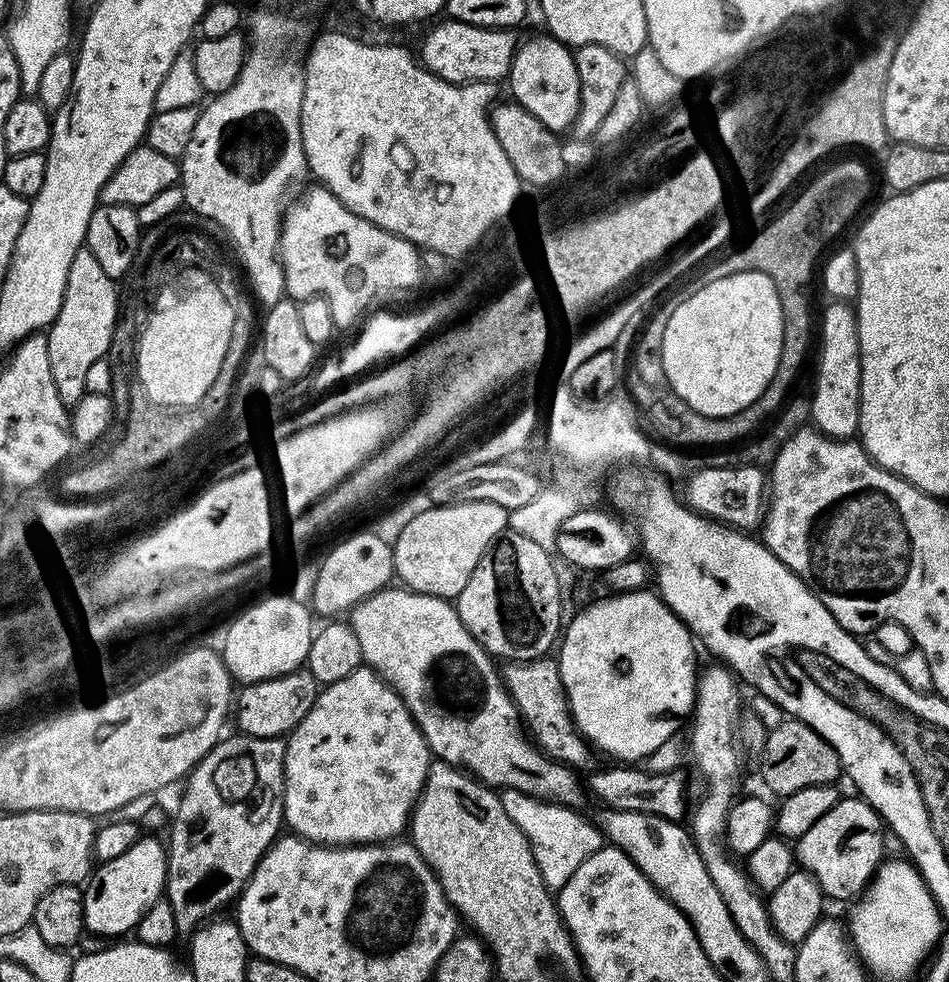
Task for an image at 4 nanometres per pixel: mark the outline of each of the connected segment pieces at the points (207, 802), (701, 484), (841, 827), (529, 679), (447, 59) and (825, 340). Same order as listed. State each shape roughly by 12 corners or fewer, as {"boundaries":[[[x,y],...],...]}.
{"boundaries":[[[281,737],[221,739],[183,781],[166,899],[191,934],[285,827]],[[698,469],[682,499],[737,530],[761,527],[766,472]],[[863,798],[836,804],[794,844],[825,897],[852,902],[885,859]],[[503,665],[521,721],[544,755],[573,770],[597,767],[576,731],[560,665]],[[451,18],[420,40],[423,67],[452,84],[507,77],[513,29]],[[853,305],[818,320],[811,423],[837,440],[860,430]]]}

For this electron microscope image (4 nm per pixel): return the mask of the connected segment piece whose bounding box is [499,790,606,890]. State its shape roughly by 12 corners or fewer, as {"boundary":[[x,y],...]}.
{"boundary":[[504,790],[499,798],[528,835],[549,890],[566,886],[605,847],[579,811],[548,817],[547,803]]}

